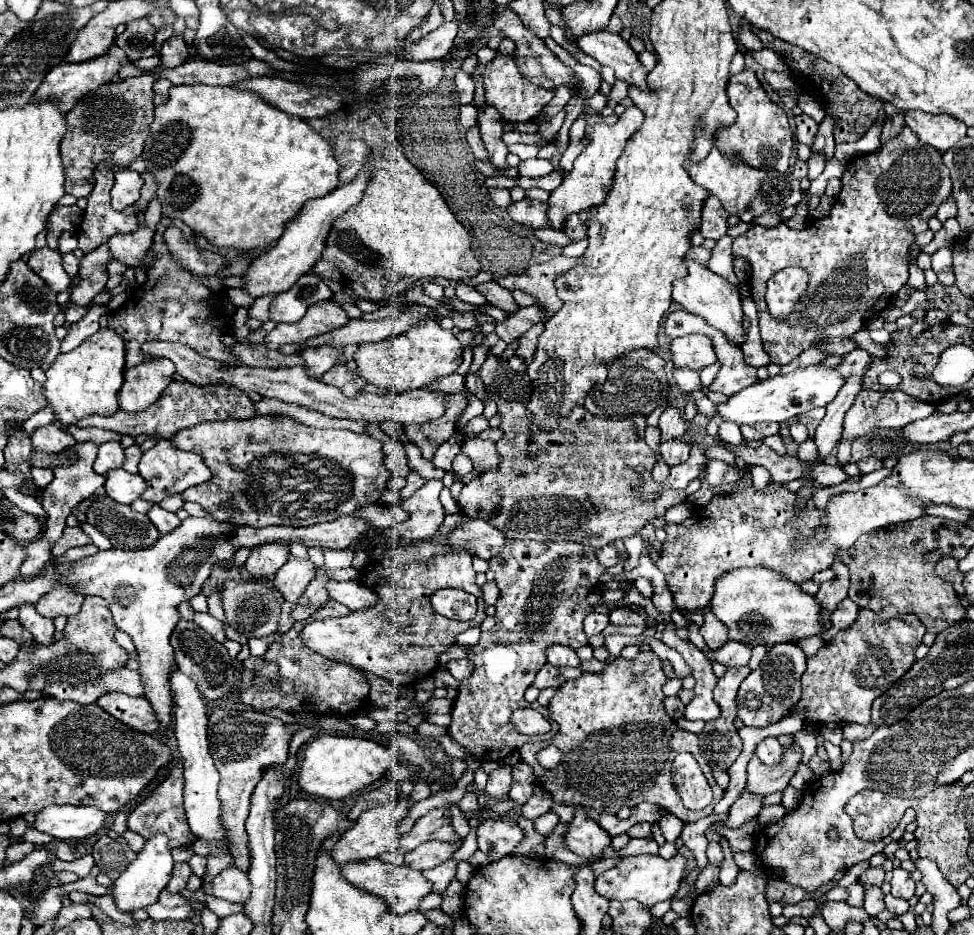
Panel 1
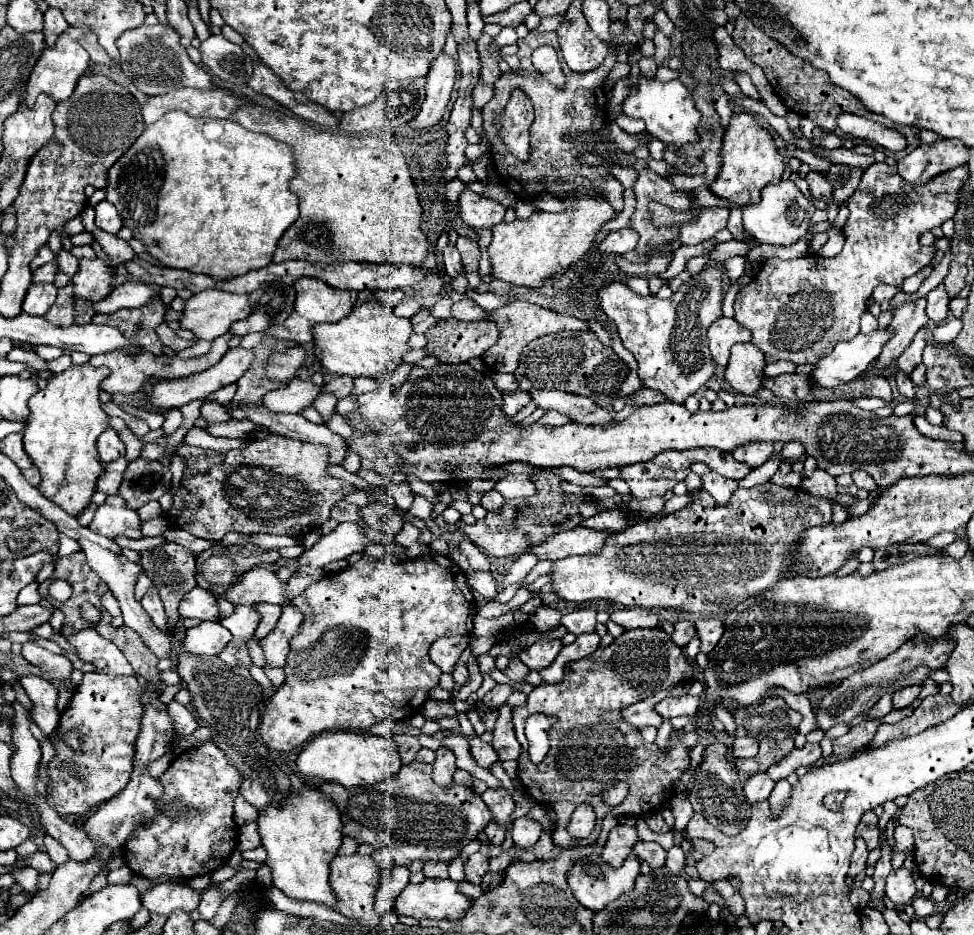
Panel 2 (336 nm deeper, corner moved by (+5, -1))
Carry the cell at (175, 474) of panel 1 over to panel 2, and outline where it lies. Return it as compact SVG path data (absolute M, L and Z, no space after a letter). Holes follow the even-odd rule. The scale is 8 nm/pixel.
M136 459L128 463L118 495L124 499L126 507L140 509L148 501L160 499L170 479L172 479L170 469L164 467L160 461Z

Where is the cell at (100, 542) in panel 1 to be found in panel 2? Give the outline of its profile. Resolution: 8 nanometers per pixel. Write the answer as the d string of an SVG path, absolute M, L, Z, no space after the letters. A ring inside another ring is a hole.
M140 573L138 576L138 581L135 585L134 591L135 591L135 598L137 600L140 600L146 591L152 586L151 579L144 573Z

